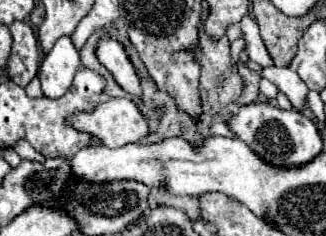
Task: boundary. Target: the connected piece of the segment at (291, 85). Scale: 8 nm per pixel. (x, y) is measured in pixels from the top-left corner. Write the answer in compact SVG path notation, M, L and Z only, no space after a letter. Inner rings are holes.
M267 66L261 68L261 76L271 80L293 104L293 108L303 110L305 106L305 98L307 98L307 86L305 82L299 78L297 72L293 72L291 68L279 68L279 66Z

